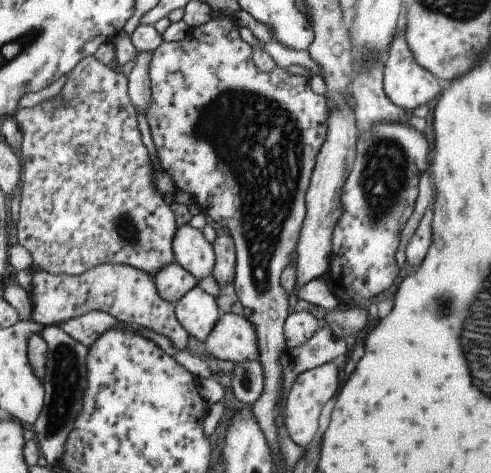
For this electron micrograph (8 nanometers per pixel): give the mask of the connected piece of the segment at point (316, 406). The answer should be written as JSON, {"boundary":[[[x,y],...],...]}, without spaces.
{"boundary":[[[332,363],[310,368],[300,372],[294,378],[290,391],[286,393],[284,407],[282,407],[282,421],[294,445],[304,448],[312,441],[318,431],[318,415],[322,411],[322,405],[334,395],[336,387],[338,387],[338,369]]]}

